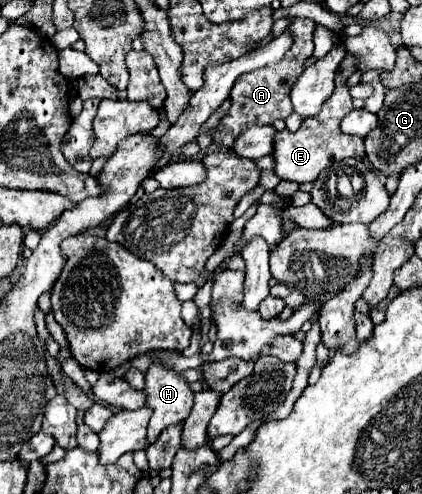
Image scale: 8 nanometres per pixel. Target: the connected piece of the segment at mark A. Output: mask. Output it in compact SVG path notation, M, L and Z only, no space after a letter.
M293 19L289 25L289 31L295 37L293 47L287 51L283 61L261 67L255 71L249 71L237 79L231 93L231 109L227 117L223 117L221 125L213 131L213 145L229 149L233 143L233 137L237 137L241 131L245 131L251 125L273 125L277 119L287 119L293 113L293 105L289 99L291 87L295 85L297 77L305 71L305 61L313 55L313 27L315 21L311 19Z

